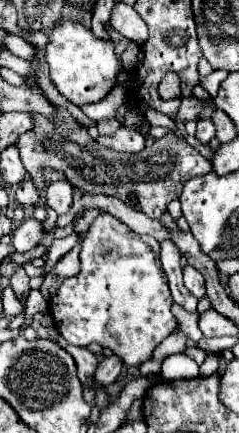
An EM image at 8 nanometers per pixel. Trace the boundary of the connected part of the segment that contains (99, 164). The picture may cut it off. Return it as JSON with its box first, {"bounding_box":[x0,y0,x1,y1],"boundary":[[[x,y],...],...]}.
{"bounding_box":[17,109,211,219],"boundary":[[[57,109],[57,117],[53,117],[53,121],[49,121],[49,117],[41,117],[41,113],[31,113],[31,117],[33,129],[23,133],[17,141],[21,163],[31,177],[37,175],[37,171],[41,173],[45,167],[61,171],[73,187],[79,187],[85,193],[119,197],[123,203],[137,211],[143,211],[151,219],[159,219],[169,201],[181,195],[185,181],[211,171],[211,163],[201,157],[199,151],[187,145],[183,137],[177,137],[175,131],[169,131],[151,147],[145,147],[141,153],[127,155],[117,153],[109,147],[101,149],[101,145],[87,133],[87,129],[83,125],[77,125],[77,121],[73,121],[73,115],[65,113],[65,109]]]}

